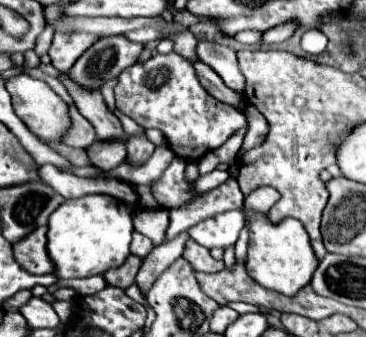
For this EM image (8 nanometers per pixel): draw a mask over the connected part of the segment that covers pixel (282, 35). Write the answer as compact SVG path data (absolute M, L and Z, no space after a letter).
M287 21L287 23L281 23L269 31L263 33L263 45L271 45L271 43L281 43L281 41L287 41L297 29L301 27L299 21Z

